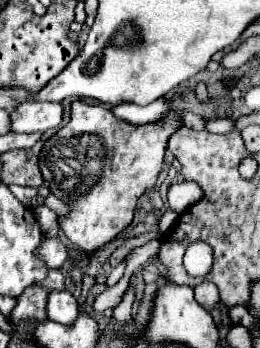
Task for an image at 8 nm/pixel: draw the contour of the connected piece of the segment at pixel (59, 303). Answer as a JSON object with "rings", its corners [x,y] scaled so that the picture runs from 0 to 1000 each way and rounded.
{"rings":[[[204,833],[181,856],[181,914],[204,925],[265,931],[296,914],[296,862],[258,833]]]}

